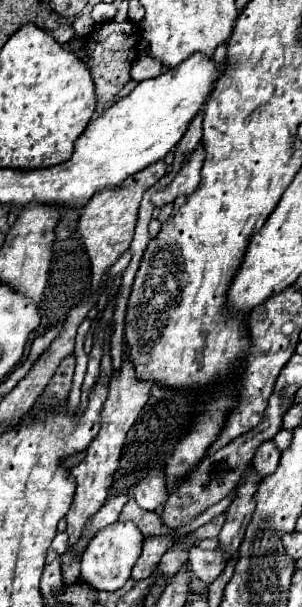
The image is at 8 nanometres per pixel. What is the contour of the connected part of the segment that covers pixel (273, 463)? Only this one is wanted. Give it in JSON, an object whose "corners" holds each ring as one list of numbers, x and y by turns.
{"corners":[[264,441,256,453,254,453,254,459,252,459,252,465,256,469,256,473,260,473,260,479,266,479,276,467,278,467,278,459,280,459,280,453,278,449,274,447,272,441]]}

